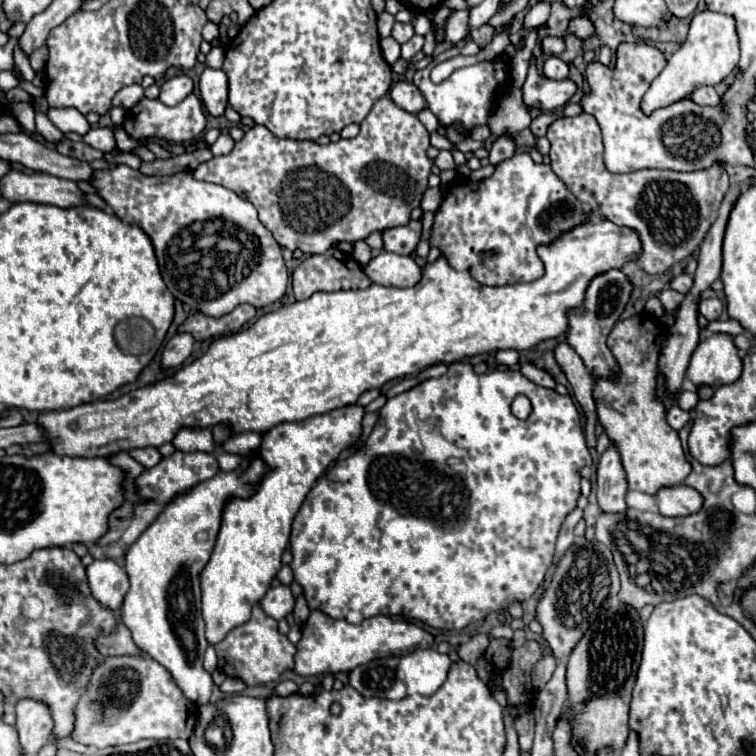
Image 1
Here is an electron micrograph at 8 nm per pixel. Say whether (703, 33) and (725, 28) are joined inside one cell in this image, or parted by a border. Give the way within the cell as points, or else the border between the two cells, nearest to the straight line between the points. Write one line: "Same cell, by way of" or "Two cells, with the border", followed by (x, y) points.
Same cell, by way of (715, 29)

